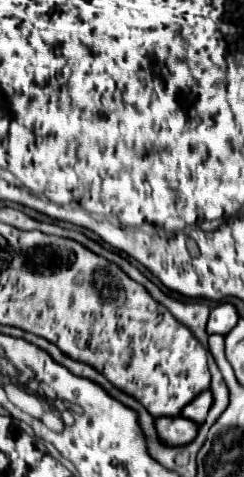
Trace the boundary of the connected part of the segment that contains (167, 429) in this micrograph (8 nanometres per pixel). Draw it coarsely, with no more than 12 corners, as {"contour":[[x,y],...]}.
{"contour":[[160,416],[156,428],[166,444],[188,444],[198,424],[184,416]]}

